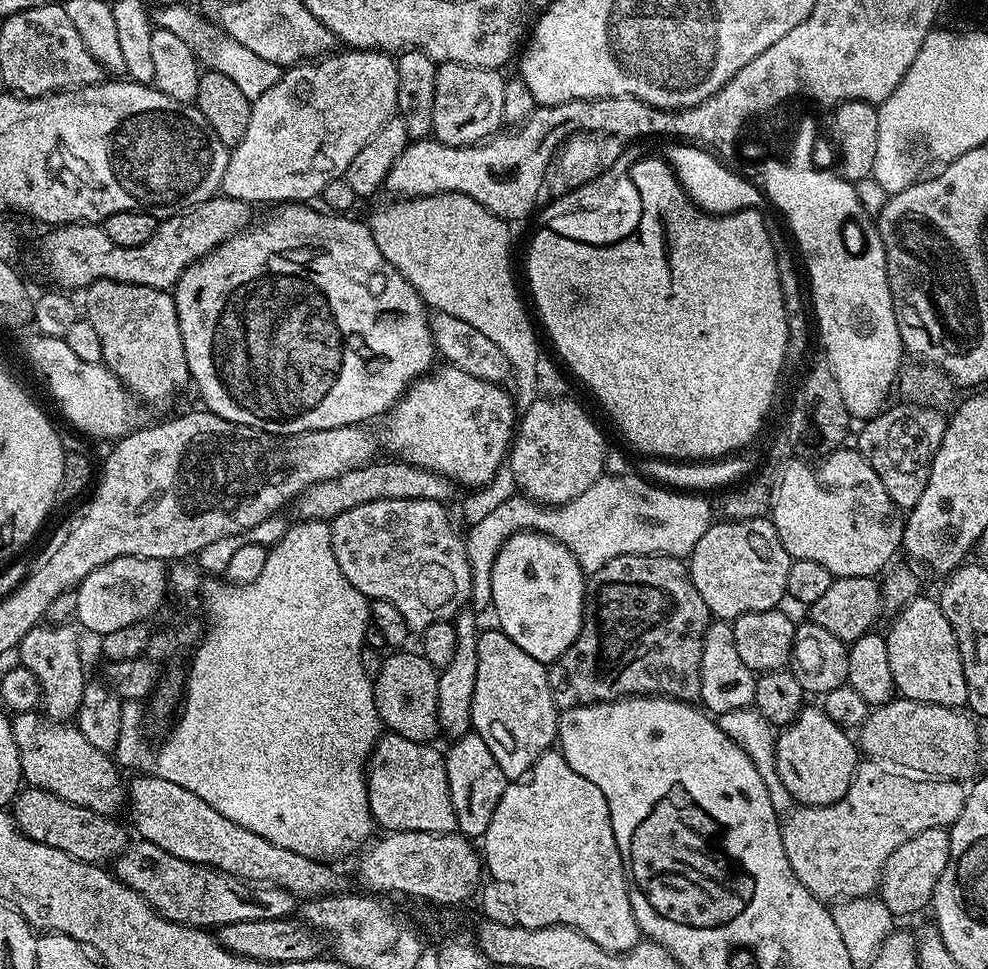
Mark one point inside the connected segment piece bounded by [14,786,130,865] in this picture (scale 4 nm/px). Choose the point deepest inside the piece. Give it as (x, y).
(90, 837)

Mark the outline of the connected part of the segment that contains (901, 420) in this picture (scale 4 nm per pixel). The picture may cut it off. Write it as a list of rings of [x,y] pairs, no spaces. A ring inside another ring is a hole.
[[[906,402],[898,408],[889,407],[859,425],[860,433],[856,436],[856,451],[874,466],[874,474],[882,478],[882,486],[886,486],[886,494],[901,510],[911,510],[922,498],[922,490],[926,490],[930,478],[930,466],[934,462],[934,454],[938,454],[938,446],[942,446],[944,431],[948,425],[945,413],[936,408],[928,408],[924,402]]]

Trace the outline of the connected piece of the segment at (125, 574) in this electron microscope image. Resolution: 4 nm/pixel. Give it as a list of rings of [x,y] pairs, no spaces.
[[[137,556],[114,558],[106,566],[98,566],[94,574],[86,578],[76,589],[78,608],[75,619],[81,629],[89,628],[95,634],[122,630],[122,626],[147,621],[164,604],[164,595],[169,595],[169,569],[159,560],[147,560]]]

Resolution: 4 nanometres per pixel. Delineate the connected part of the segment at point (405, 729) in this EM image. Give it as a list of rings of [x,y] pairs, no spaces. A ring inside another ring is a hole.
[[[396,650],[385,655],[382,670],[373,679],[372,689],[381,725],[391,735],[410,738],[410,742],[419,744],[432,744],[435,736],[441,735],[438,722],[438,669],[430,666],[419,651]]]

